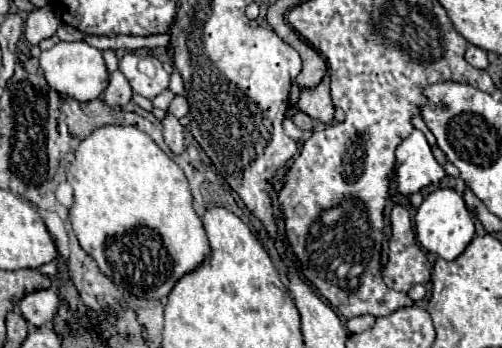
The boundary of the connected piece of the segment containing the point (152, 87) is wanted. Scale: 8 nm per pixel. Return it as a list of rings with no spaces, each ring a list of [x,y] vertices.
[[[125,54],[119,60],[119,70],[127,76],[133,92],[149,100],[159,96],[169,86],[169,74],[155,56]]]

